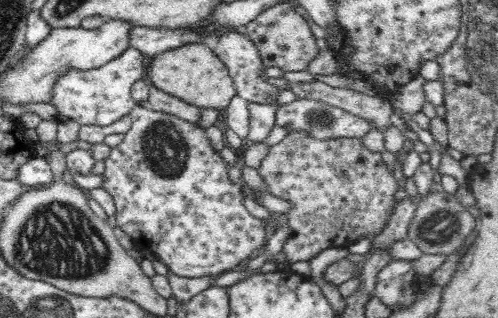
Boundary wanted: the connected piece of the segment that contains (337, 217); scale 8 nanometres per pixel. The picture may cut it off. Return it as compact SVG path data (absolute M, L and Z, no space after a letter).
M292 131L280 143L269 147L266 158L256 170L271 194L293 202L293 209L287 212L292 234L280 257L290 263L309 261L327 248L373 238L389 220L394 192L398 190L380 153L366 149L359 138L321 141Z

